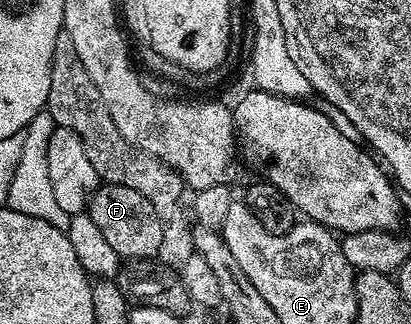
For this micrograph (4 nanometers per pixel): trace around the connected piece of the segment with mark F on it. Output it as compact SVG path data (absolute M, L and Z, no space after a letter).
M101 184L88 198L86 217L92 220L92 225L96 228L95 232L106 239L108 248L113 254L116 252L118 256L128 257L127 259L156 259L161 256L160 248L164 245L165 222L160 220L158 211L150 207L150 199L146 199L146 195L141 195L139 191L121 185Z

